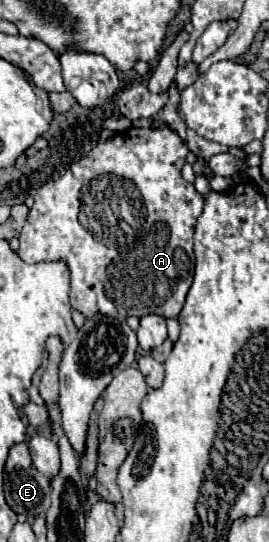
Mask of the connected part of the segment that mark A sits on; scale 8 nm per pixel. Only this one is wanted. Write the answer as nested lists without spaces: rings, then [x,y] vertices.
[[[167,126],[163,128],[129,128],[125,132],[115,134],[113,138],[97,144],[85,158],[75,162],[59,180],[45,182],[37,192],[35,192],[35,204],[29,210],[27,222],[19,234],[21,248],[19,248],[19,258],[27,264],[37,264],[37,262],[67,262],[69,268],[69,278],[71,278],[71,306],[79,310],[85,318],[91,318],[93,314],[105,314],[105,316],[115,316],[119,320],[125,320],[127,316],[145,316],[145,314],[159,314],[163,318],[177,318],[183,304],[185,296],[191,288],[193,282],[193,232],[195,224],[199,220],[199,214],[203,212],[203,198],[197,194],[195,186],[185,182],[181,178],[181,168],[187,158],[187,144]]]

